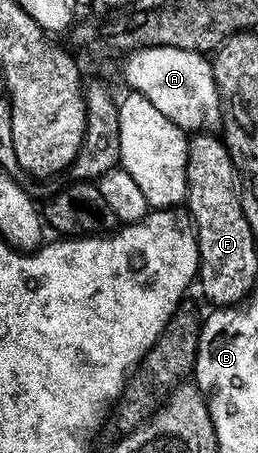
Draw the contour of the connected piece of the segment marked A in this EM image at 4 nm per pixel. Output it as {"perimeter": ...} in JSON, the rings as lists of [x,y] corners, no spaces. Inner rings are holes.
{"perimeter":[[[148,46],[135,49],[125,59],[122,73],[130,84],[129,88],[148,99],[179,128],[214,131],[221,126],[222,97],[214,82],[214,67],[209,56],[177,47]]]}

